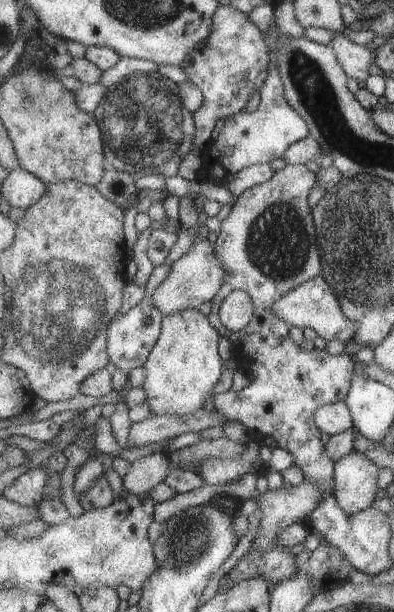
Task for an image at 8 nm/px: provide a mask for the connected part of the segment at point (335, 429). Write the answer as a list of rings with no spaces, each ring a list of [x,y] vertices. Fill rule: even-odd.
[[[346,401],[320,407],[317,410],[317,423],[330,436],[356,428],[352,409]]]

